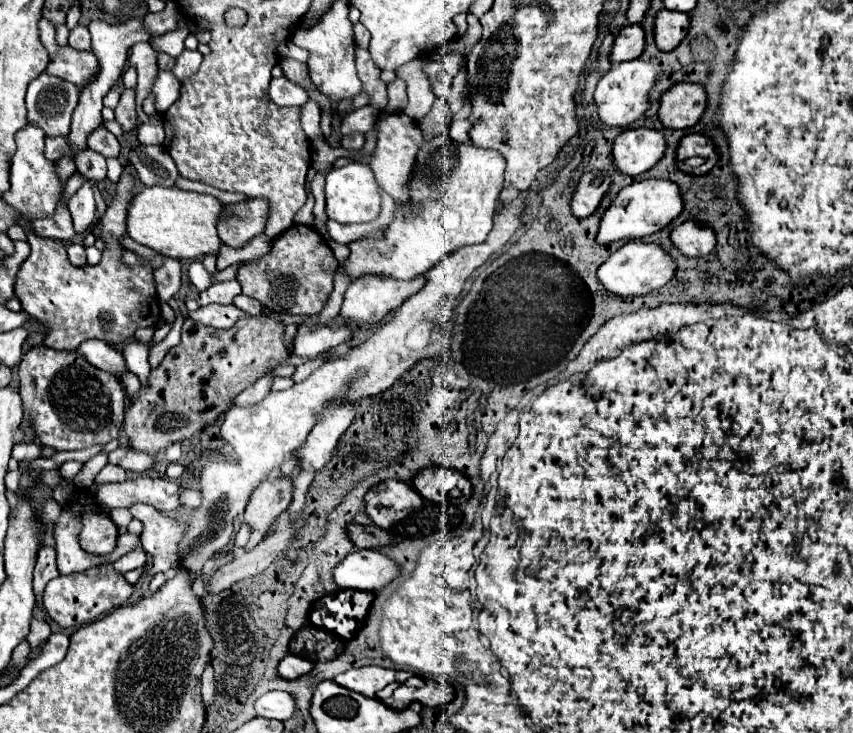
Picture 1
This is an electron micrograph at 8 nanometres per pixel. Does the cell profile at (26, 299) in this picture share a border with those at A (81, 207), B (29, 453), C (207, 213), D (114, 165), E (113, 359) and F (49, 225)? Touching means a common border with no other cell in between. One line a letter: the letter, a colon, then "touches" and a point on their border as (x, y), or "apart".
A: touches (93, 223)
B: apart
C: touches (126, 215)
D: touches (120, 176)
E: touches (95, 338)
F: touches (43, 237)

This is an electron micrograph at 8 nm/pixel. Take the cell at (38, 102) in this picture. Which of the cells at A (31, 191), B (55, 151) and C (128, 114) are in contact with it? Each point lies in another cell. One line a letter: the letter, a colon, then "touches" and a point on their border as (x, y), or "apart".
A: touches (38, 127)
B: touches (56, 136)
C: apart

